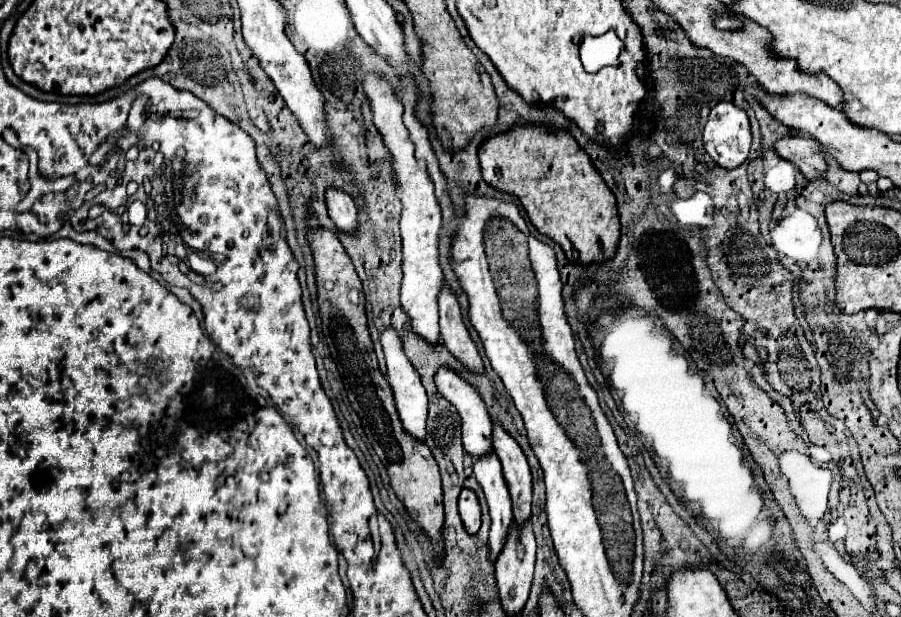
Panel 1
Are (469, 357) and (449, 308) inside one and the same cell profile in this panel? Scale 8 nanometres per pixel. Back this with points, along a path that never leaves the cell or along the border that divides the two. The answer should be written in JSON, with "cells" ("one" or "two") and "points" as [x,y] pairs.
{"cells":"one","points":[[454,336]]}

